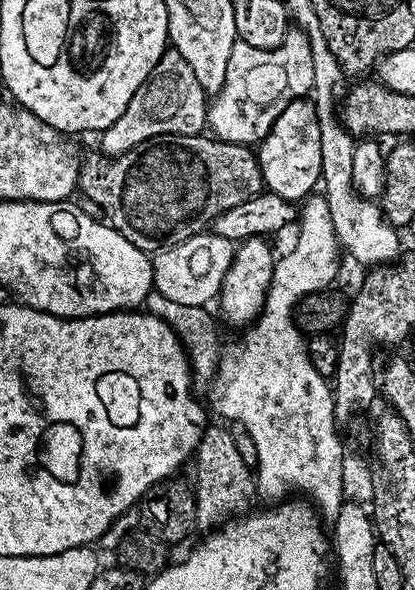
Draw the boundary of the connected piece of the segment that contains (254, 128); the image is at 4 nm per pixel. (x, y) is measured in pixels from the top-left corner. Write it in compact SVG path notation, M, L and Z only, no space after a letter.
M301 28L287 29L281 44L271 50L252 48L252 44L239 40L232 44L232 56L228 56L228 76L224 76L224 88L218 94L213 95L209 103L209 129L219 142L258 144L268 136L273 122L284 108L297 98L307 97L313 89L312 48L308 44L308 36Z

